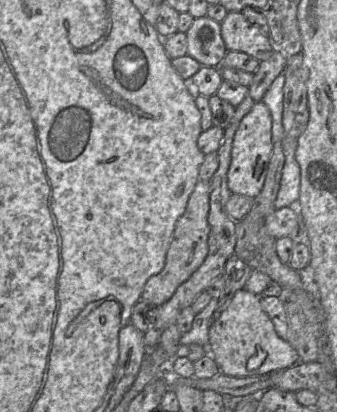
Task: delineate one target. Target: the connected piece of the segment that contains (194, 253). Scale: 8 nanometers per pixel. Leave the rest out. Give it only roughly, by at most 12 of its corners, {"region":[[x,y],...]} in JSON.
{"region":[[210,181],[176,222],[163,269],[141,295],[164,304],[205,261]]}

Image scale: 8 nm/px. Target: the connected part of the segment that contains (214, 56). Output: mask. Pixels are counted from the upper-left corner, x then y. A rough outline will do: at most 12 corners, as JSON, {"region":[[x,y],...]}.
{"region":[[196,18],[185,33],[187,55],[219,67],[227,54],[221,24]]}

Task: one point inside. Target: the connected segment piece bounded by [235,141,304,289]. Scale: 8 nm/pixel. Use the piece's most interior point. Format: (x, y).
(254, 246)

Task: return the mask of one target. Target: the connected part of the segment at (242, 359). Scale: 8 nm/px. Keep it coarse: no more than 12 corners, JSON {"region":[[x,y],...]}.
{"region":[[235,293],[209,328],[220,373],[268,375],[299,363],[261,297]]}

